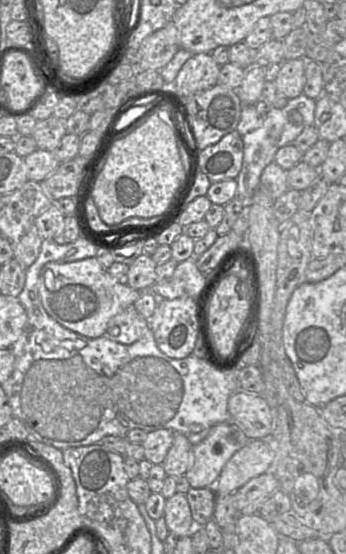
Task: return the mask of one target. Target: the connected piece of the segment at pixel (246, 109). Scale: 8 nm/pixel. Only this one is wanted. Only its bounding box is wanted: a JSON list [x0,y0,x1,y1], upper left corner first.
[236,94,316,198]

